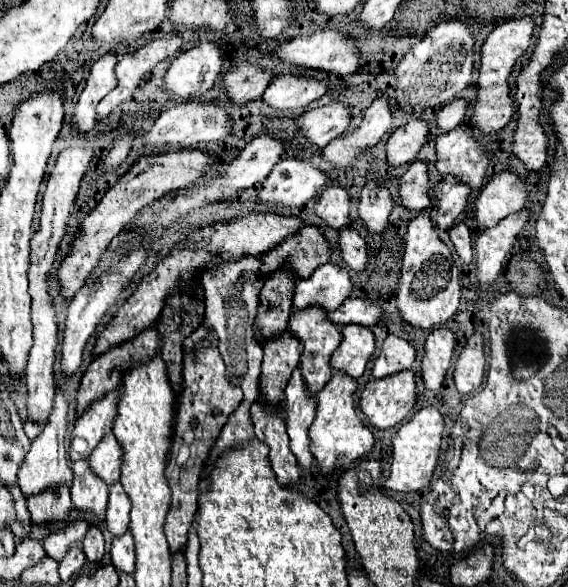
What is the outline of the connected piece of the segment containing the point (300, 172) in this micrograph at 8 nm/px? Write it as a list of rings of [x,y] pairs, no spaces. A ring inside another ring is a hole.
[[[305,157],[281,159],[257,191],[257,199],[269,205],[303,207],[325,185],[327,177]]]

